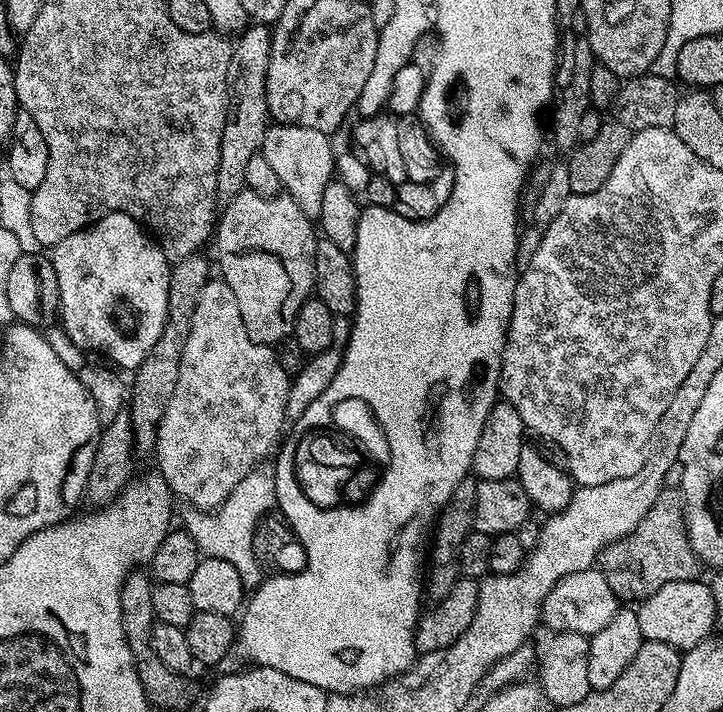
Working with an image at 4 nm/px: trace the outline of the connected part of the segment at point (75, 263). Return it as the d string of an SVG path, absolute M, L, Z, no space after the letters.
M115 212L109 216L104 216L97 220L95 224L78 230L74 234L70 234L70 238L62 238L62 242L58 242L51 249L52 265L54 266L54 274L58 274L58 294L60 295L60 315L59 323L62 325L65 334L67 334L78 347L101 352L105 361L111 362L117 369L135 370L142 362L142 358L146 358L146 354L150 354L150 350L154 350L154 342L158 342L158 338L162 334L162 326L166 322L166 310L168 309L168 273L170 271L170 261L166 258L166 254L161 250L160 245L146 231L143 224L139 224L132 216L127 216L124 212Z

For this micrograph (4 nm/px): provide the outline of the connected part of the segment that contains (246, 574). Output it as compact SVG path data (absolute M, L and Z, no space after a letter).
M261 466L246 474L238 486L226 498L226 502L215 510L185 507L183 531L194 538L201 553L207 558L222 558L222 562L230 562L234 570L238 570L238 578L242 578L245 589L255 590L262 583L262 566L254 554L254 530L264 516L276 508L276 477L267 467Z

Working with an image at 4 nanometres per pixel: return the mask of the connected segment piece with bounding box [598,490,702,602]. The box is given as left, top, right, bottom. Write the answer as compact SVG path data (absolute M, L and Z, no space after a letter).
M671 490L661 492L654 506L646 514L646 518L642 518L642 522L634 526L632 533L600 551L598 561L600 573L606 578L610 590L614 590L617 601L639 602L654 594L654 590L666 586L666 582L686 582L695 580L701 575L702 565L690 546L688 531L684 525L684 500L677 496Z

